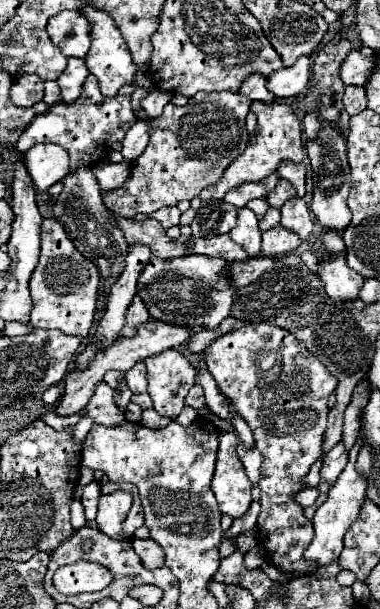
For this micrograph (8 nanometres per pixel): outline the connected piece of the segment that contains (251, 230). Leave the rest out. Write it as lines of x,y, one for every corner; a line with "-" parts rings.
246,206
238,210
238,222
236,226
230,230
230,236
234,242
238,242
250,256
258,256
260,254
260,238
262,232
258,228
258,218
252,210
248,210

